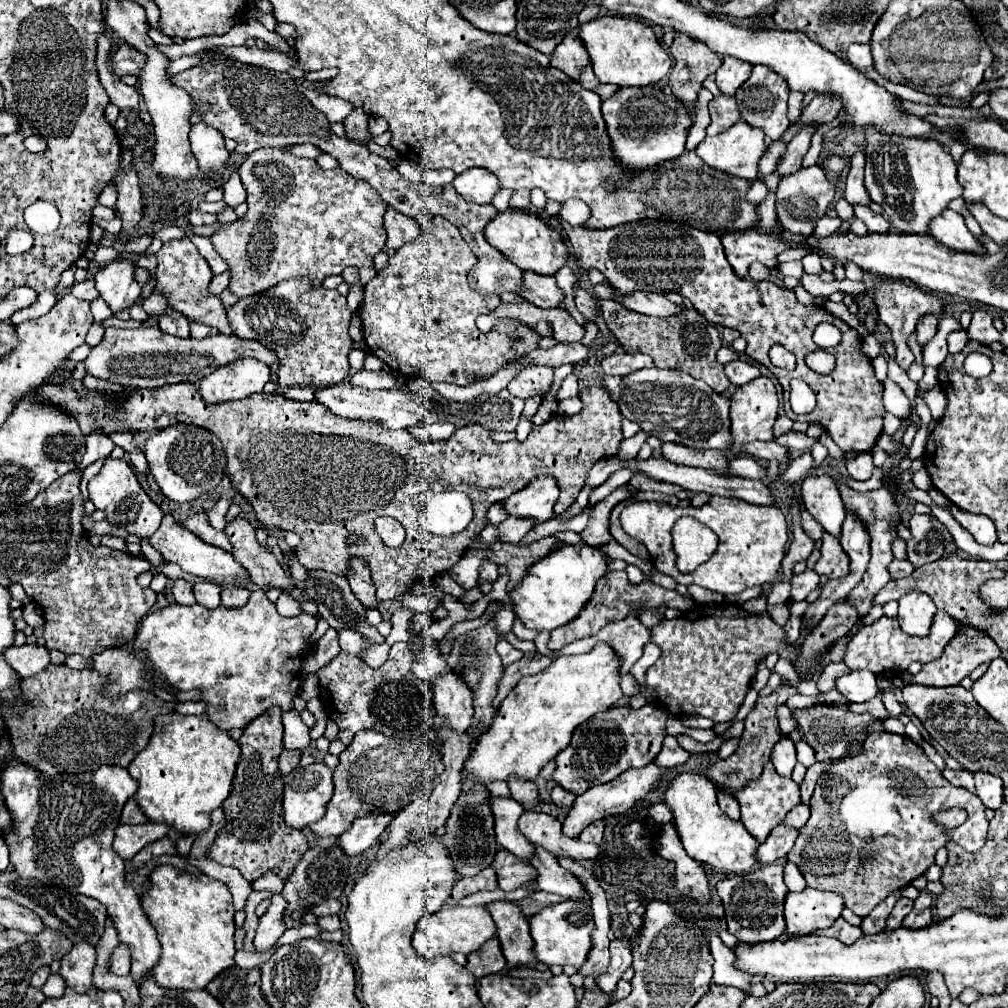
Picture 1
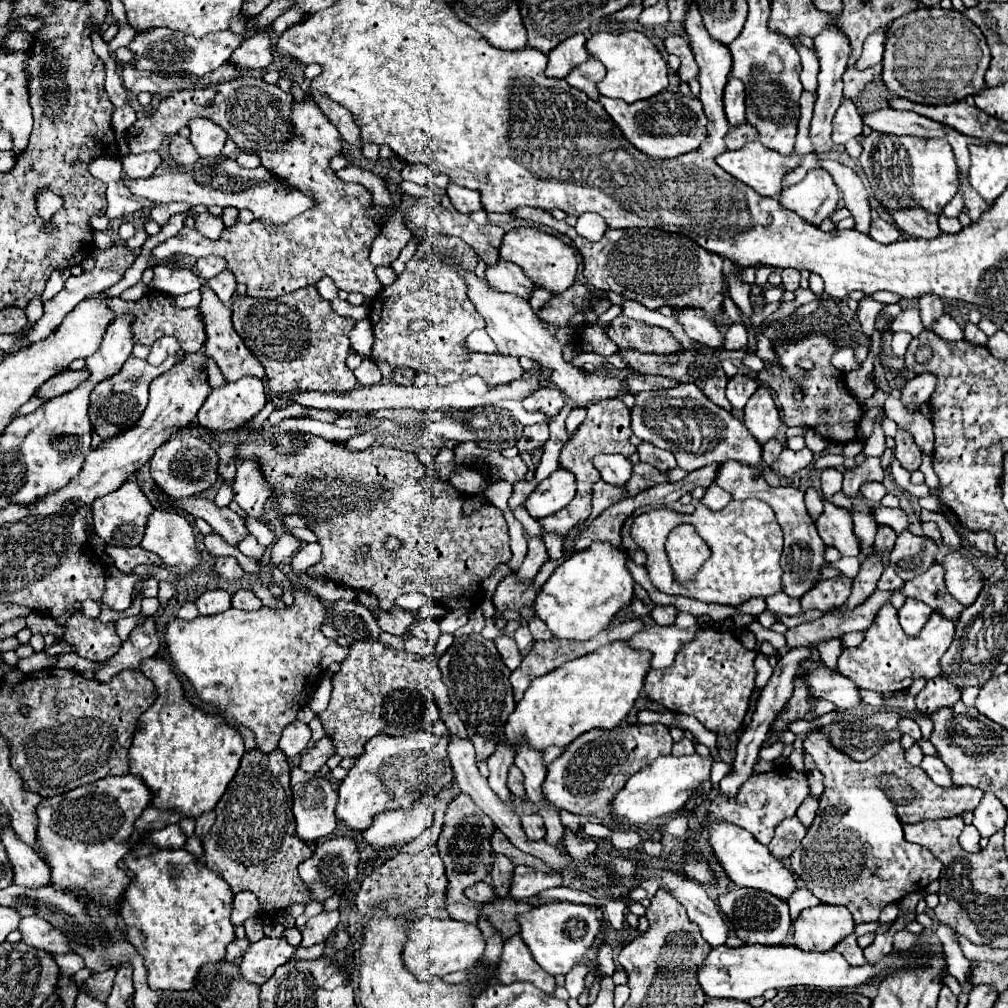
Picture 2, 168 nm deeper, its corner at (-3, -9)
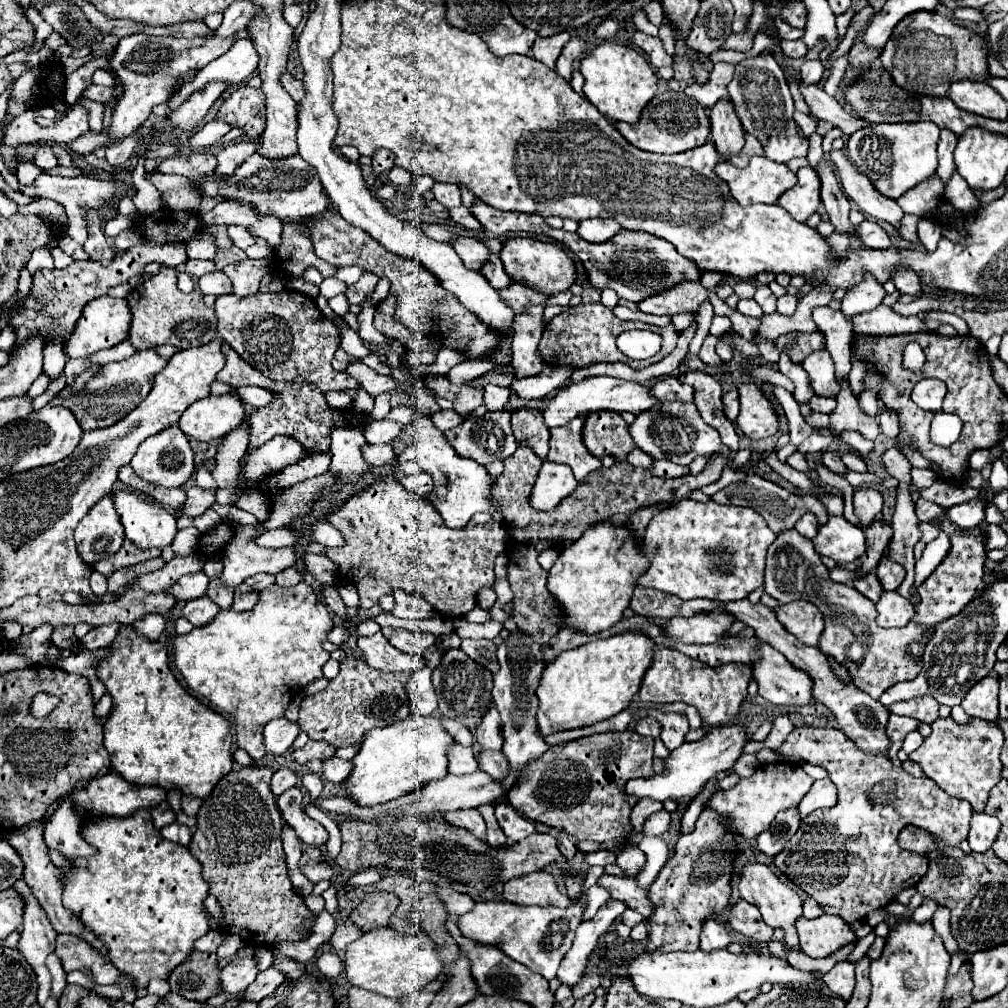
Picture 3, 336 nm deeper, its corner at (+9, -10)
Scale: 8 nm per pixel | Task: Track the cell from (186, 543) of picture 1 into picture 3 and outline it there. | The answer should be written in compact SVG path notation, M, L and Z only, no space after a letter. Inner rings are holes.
M118 490L112 492L114 508L124 526L126 538L138 548L164 548L176 536L176 518L152 498Z

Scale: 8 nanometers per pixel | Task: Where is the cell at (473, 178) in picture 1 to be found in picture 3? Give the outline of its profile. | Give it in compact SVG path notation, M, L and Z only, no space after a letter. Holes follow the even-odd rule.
M434 184L432 186L432 194L434 194L434 198L442 204L442 206L446 206L446 208L452 208L452 206L460 206L462 202L460 202L460 190L458 190L458 186L454 186L454 184Z

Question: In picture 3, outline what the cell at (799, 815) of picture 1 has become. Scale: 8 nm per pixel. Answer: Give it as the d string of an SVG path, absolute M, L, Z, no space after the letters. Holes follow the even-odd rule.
M824 778L824 780L816 780L812 784L810 792L804 796L798 810L802 816L808 816L810 812L814 812L818 808L830 808L834 804L836 804L836 786L832 784L830 778Z

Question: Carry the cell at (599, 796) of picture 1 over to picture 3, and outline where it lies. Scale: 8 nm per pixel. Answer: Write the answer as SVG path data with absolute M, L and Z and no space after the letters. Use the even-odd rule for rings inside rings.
M726 724L726 726L714 726L708 730L708 734L698 742L684 742L680 748L672 750L670 758L664 762L666 772L656 774L654 778L636 778L626 784L626 792L634 794L638 798L654 798L664 802L666 798L674 798L678 802L686 800L690 802L698 790L714 778L722 770L730 770L732 764L742 756L742 750L746 746L746 728L742 724Z

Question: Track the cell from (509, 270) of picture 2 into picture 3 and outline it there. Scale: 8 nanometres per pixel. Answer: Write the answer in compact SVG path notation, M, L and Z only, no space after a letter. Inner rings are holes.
M456 236L452 238L450 246L456 250L456 254L462 258L462 264L470 270L480 270L488 256L488 248L482 240L478 238L468 238L468 236Z

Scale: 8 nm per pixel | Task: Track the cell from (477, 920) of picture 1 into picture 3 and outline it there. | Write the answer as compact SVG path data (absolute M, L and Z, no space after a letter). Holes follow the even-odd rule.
M376 928L348 944L344 954L344 970L352 986L382 994L386 998L398 998L430 984L442 970L442 962L438 960L436 946L424 932L406 936L390 928Z

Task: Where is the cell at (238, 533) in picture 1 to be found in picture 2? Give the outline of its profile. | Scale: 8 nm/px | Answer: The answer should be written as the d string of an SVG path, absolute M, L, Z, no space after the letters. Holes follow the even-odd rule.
M190 497L190 499L168 499L170 503L176 503L178 507L186 509L194 517L202 517L216 533L220 533L228 545L238 547L238 543L248 537L246 519L236 515L232 509L216 507L212 501L204 497Z

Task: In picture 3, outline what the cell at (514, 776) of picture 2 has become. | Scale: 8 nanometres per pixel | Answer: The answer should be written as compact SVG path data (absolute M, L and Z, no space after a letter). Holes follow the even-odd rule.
M478 750L476 760L478 760L478 768L488 772L496 780L502 780L508 774L508 768L506 768L508 762L506 762L506 756L502 752L496 752L496 750Z

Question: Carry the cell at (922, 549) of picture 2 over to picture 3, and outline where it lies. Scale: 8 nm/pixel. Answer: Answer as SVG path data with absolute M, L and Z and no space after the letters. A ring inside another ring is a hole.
M882 558L878 568L876 568L876 576L878 576L884 590L896 590L904 580L906 570L902 570L902 566L898 566L896 562L890 562L888 558Z

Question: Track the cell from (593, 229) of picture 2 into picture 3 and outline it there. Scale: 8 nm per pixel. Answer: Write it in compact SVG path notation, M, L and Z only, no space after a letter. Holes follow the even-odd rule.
M594 218L594 220L580 222L578 234L588 242L602 244L602 242L608 242L610 238L614 238L620 230L622 230L622 226L614 218Z

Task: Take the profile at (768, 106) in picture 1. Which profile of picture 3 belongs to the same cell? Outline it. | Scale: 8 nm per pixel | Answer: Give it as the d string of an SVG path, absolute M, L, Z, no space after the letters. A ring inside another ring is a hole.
M760 54L750 60L742 60L736 66L734 80L728 84L728 92L736 106L736 114L744 126L744 130L756 136L766 152L766 158L774 162L788 162L792 158L800 158L808 154L808 138L804 138L792 118L794 100L786 78L770 54Z

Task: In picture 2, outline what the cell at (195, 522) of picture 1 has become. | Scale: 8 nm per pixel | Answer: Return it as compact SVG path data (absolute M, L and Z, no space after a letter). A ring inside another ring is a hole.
M218 557L218 569L216 569L222 577L230 579L230 581L236 581L244 575L240 563L234 559L234 557Z

